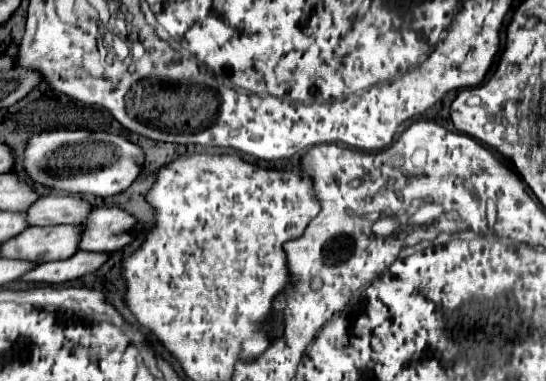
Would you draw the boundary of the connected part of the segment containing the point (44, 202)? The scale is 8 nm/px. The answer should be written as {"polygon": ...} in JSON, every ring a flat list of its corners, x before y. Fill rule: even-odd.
{"polygon":[[47,194,25,210,29,226,55,226,55,224,79,224,89,214,91,204,75,196]]}

